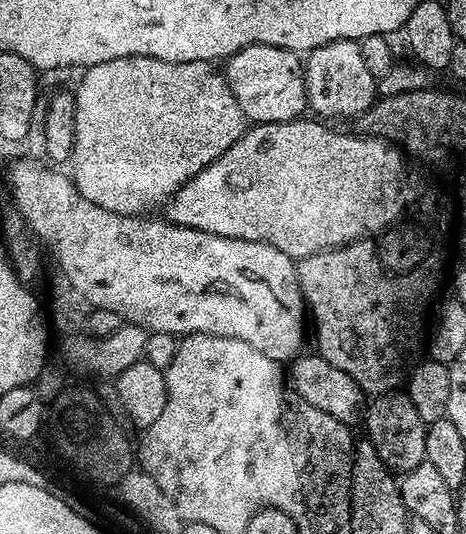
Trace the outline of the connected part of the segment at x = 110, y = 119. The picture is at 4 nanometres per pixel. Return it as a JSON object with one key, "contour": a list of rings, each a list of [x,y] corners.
{"contour":[[[123,57],[115,61],[107,61],[103,65],[84,68],[81,84],[75,90],[75,149],[71,160],[71,178],[77,191],[87,197],[87,201],[95,201],[95,205],[103,205],[103,209],[111,209],[120,215],[139,215],[146,209],[164,204],[195,173],[199,173],[207,165],[211,165],[247,130],[247,120],[243,109],[239,109],[239,101],[235,101],[235,93],[231,93],[229,82],[224,74],[215,69],[213,63],[168,63],[151,57]]]}

